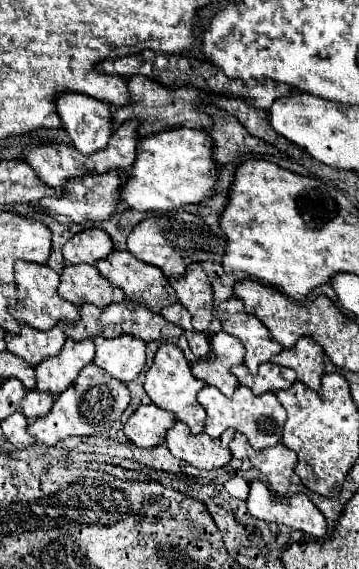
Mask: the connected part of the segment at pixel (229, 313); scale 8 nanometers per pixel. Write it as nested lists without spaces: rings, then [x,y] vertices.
[[[231,297],[223,301],[217,309],[223,329],[229,335],[235,335],[243,341],[247,353],[245,353],[245,367],[255,373],[257,367],[265,361],[269,361],[275,353],[279,353],[283,347],[271,337],[269,329],[253,315],[249,315],[243,309],[241,299]]]

